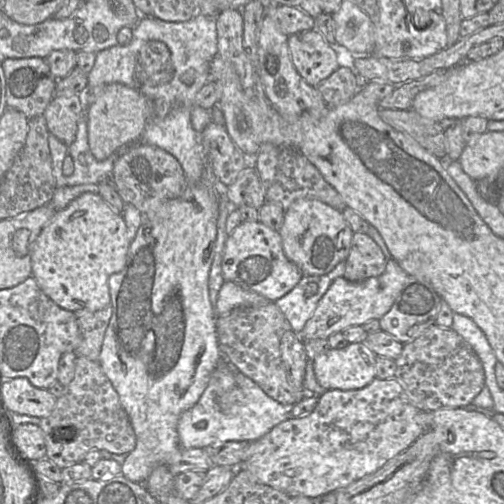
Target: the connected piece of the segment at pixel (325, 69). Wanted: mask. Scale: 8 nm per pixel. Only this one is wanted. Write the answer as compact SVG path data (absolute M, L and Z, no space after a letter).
M316 30L288 36L288 48L297 72L313 87L340 68L336 51Z

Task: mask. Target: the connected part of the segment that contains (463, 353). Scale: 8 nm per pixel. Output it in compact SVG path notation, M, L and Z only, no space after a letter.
M429 327L415 340L403 345L395 363L394 379L400 383L410 402L422 411L470 406L485 387L480 359L452 328Z

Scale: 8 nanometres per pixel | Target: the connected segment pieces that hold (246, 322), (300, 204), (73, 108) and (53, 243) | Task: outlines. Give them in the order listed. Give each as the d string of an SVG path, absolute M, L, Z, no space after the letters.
M275 302L260 307L241 307L219 316L217 336L222 358L236 372L240 372L257 384L269 397L277 402L293 406L306 395L303 390L296 390L289 382L280 351L283 334L292 331L284 314Z
M298 199L285 210L283 224L278 231L286 257L301 270L302 275L322 276L347 258L354 232L342 211L314 199Z
M80 94L70 97L54 96L43 113L49 134L54 135L66 146L70 146L76 136L78 122L84 117L85 107Z
M85 192L42 229L32 250L32 277L65 310L103 310L111 304L109 278L124 269L130 244L122 213L113 211L98 193Z

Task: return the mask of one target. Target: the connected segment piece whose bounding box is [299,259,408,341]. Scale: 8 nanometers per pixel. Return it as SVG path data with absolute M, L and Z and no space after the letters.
M393 259L387 260L385 271L363 281L349 281L338 277L317 303L313 315L300 332L303 341L327 339L351 326L362 326L368 321L379 320L394 304L408 278L408 274Z

